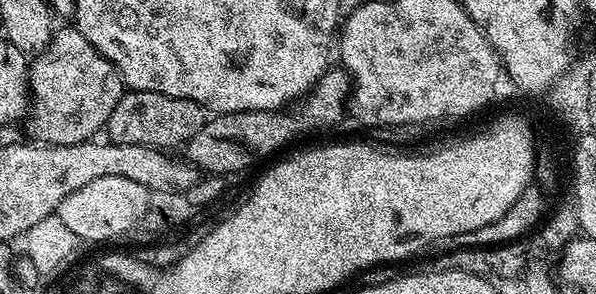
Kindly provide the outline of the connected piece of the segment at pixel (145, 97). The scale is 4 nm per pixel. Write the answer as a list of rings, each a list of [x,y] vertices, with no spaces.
[[[129,90],[115,104],[107,123],[107,138],[110,142],[119,144],[139,144],[154,148],[180,147],[191,140],[199,128],[207,121],[207,111],[204,106],[186,98],[163,96],[159,92],[146,90]]]

